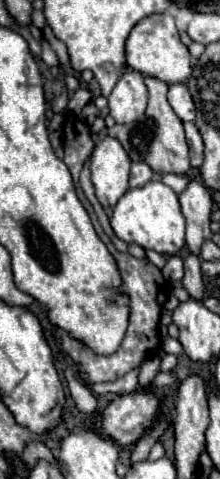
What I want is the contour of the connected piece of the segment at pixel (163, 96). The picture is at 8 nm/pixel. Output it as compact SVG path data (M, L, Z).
M144 76L144 82L146 82L148 94L150 94L146 114L138 122L132 122L132 124L114 124L112 128L108 128L108 134L112 138L120 140L124 150L130 154L130 160L146 162L156 174L160 174L160 172L188 174L188 170L190 170L188 144L184 138L182 120L176 116L176 112L168 104L168 84L158 78L152 78L152 76Z

